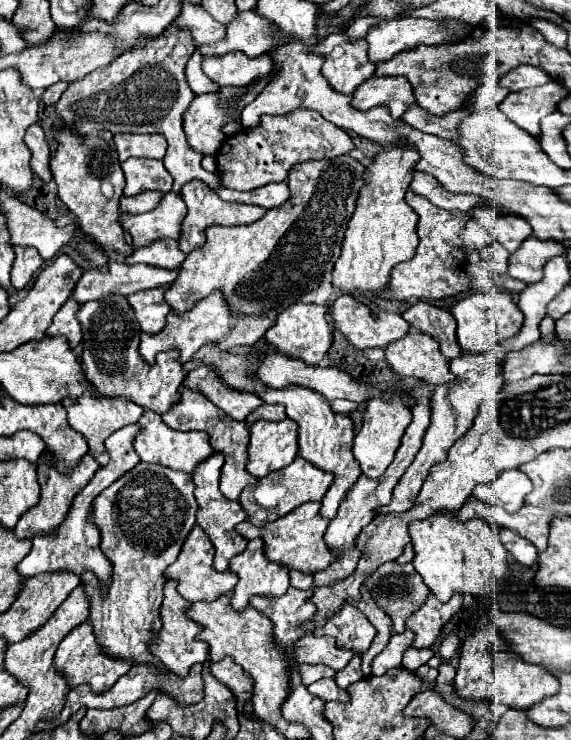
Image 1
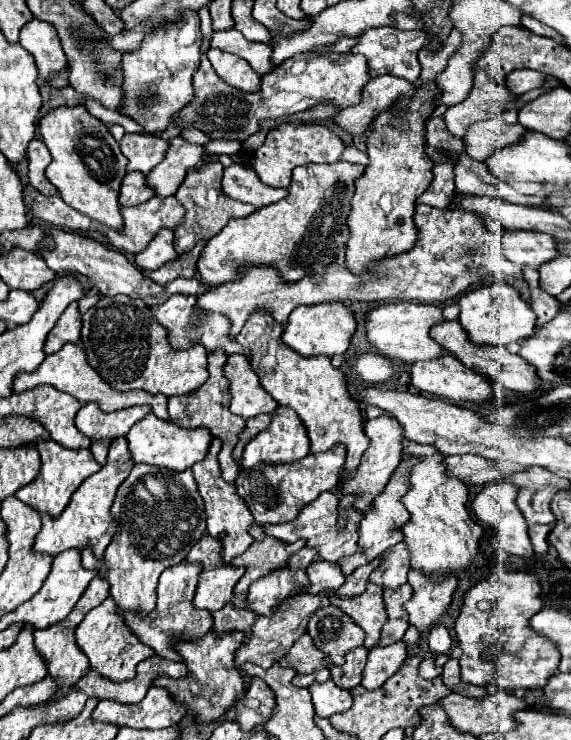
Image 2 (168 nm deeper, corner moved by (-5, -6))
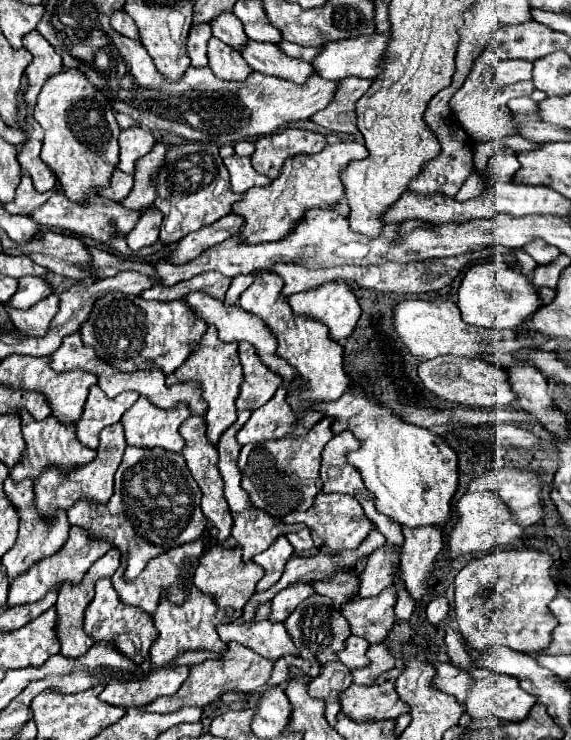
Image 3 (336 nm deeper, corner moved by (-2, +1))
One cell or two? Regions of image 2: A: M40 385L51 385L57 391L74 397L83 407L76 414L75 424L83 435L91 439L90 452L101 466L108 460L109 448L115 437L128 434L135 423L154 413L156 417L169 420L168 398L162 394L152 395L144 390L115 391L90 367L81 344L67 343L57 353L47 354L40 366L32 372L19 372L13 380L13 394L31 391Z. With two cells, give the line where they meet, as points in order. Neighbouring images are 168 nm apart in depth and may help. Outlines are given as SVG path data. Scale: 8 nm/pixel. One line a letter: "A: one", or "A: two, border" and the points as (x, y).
A: two, border (83, 404), (93, 401), (103, 411), (108, 412), (132, 405), (146, 404), (151, 411)

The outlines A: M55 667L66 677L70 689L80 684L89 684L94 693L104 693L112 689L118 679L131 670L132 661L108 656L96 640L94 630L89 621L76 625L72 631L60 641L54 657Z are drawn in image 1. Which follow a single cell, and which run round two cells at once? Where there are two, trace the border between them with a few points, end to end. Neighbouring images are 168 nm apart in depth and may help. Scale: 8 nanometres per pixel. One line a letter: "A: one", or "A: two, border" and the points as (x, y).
A: one

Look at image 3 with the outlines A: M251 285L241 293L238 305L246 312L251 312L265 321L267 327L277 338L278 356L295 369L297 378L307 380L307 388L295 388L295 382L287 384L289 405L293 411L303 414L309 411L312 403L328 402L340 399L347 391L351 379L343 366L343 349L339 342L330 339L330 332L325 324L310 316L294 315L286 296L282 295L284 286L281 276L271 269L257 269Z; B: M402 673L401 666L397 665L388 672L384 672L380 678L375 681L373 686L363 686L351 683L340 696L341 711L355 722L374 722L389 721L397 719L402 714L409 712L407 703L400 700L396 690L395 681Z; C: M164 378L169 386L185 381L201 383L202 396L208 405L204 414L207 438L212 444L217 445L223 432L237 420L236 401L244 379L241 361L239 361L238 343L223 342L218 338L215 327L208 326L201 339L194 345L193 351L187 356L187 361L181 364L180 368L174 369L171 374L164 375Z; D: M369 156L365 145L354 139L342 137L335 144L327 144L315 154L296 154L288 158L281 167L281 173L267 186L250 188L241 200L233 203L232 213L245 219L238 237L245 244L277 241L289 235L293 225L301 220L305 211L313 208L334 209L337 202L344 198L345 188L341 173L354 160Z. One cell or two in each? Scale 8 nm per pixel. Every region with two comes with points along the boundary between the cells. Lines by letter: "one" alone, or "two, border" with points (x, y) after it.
A: one
B: one
C: one
D: one

